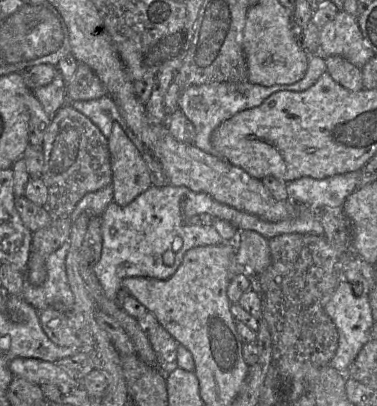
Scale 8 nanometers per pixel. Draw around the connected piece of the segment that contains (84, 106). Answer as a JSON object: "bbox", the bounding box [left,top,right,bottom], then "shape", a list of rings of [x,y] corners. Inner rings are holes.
{"bbox":[72,95,147,158],"shape":[[[106,95],[90,101],[75,101],[72,106],[88,117],[106,138],[110,137],[114,124],[120,124],[144,158],[147,149],[126,125],[113,98]]]}

